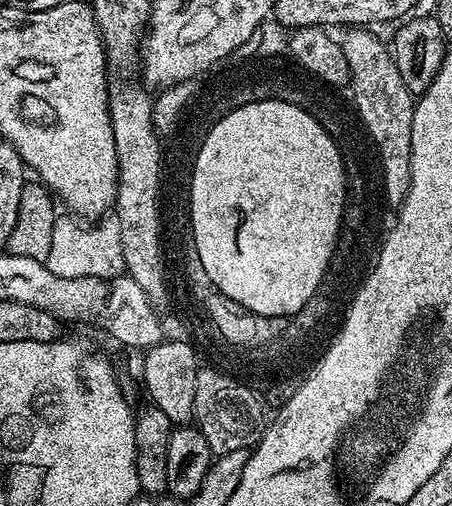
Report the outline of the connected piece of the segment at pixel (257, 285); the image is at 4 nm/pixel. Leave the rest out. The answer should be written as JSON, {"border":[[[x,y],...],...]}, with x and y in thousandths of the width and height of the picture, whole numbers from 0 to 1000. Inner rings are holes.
{"border":[[[608,204],[529,213],[498,233],[496,245],[485,245],[478,261],[460,267],[458,285],[442,300],[440,326],[429,328],[429,455],[420,474],[425,482],[440,478],[447,522],[462,534],[458,549],[478,553],[482,573],[493,573],[500,589],[520,589],[535,595],[535,605],[566,609],[569,621],[633,621],[646,617],[646,609],[666,609],[673,593],[681,593],[681,577],[690,577],[708,553],[717,514],[726,514],[726,490],[735,490],[735,466],[743,460],[743,427],[752,427],[748,320],[721,273],[690,247],[686,229],[673,229],[670,217]]]}

